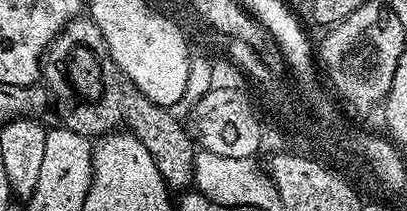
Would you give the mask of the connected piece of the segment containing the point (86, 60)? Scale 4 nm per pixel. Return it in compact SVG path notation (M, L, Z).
M78 17L72 19L64 31L53 40L43 60L43 86L49 93L52 110L57 110L60 126L71 129L80 135L100 137L110 131L124 128L130 131L143 145L147 145L147 153L157 163L159 173L164 177L165 184L170 189L189 189L194 186L193 158L197 156L198 148L192 134L168 111L168 106L153 103L144 90L138 89L126 79L125 75L115 65L111 53L107 49L107 41L92 19Z

